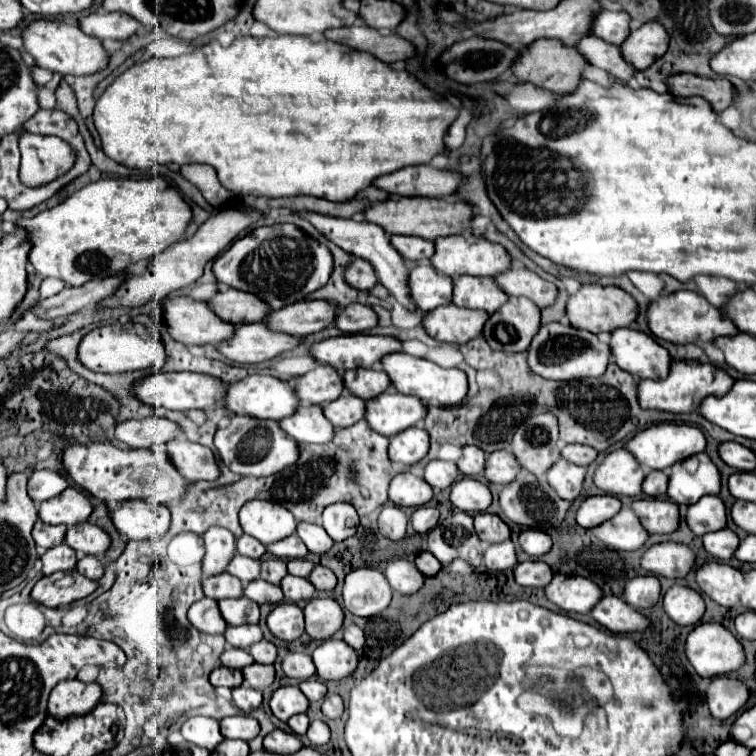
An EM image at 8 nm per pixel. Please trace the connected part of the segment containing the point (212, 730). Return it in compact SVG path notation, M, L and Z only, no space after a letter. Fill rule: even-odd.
M191 717L189 721L183 723L181 735L189 743L195 743L209 751L213 751L223 741L223 735L219 733L219 721L211 717Z

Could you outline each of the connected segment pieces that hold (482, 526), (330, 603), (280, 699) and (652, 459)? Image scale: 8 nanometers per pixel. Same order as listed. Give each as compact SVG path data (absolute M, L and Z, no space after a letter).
M491 513L475 515L475 527L477 527L479 539L485 543L503 543L511 537L511 529L507 527L507 523L503 523L501 517Z
M315 597L305 605L305 633L311 639L325 641L343 625L343 609L331 597Z
M279 687L271 697L271 711L281 721L289 721L293 715L305 713L307 707L309 701L299 687Z
M657 423L653 427L647 427L643 431L639 431L629 443L627 443L627 449L637 457L637 461L643 465L643 467L649 467L649 469L669 469L671 465L691 457L691 455L697 455L701 451L705 451L705 445L707 445L707 439L705 439L705 433L701 427L697 425L677 425L677 423Z

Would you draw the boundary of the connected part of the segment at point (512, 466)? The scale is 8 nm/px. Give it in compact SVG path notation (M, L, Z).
M495 451L489 455L487 459L487 467L485 467L485 477L491 483L497 485L507 485L511 483L517 475L521 473L521 465L515 459L515 455L511 451Z

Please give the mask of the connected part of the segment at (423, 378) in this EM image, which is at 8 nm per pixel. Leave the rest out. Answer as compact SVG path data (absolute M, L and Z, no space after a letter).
M393 353L383 359L383 371L389 375L391 385L403 395L415 395L425 401L435 399L435 403L443 407L461 405L461 401L467 397L467 375L461 369L443 369L427 359L419 359L407 353Z

